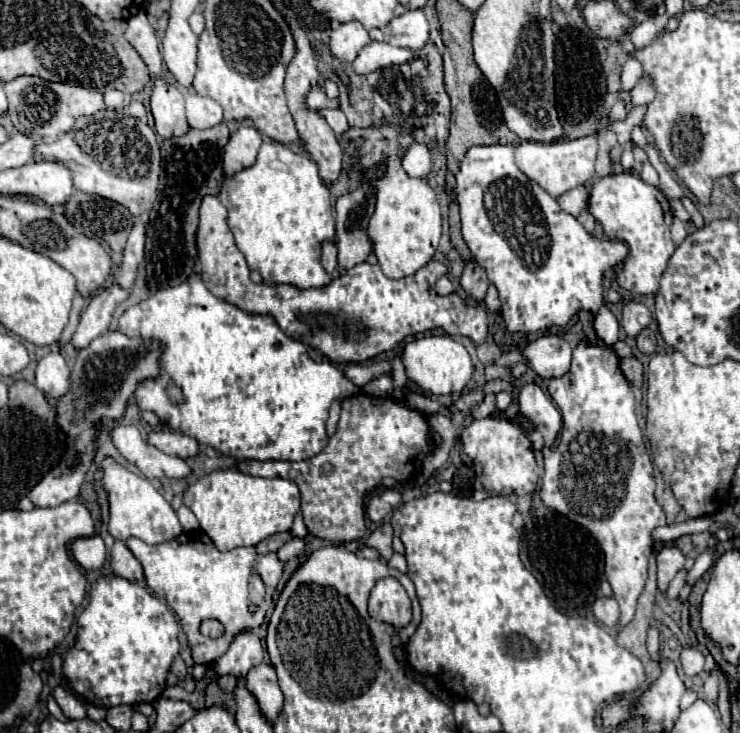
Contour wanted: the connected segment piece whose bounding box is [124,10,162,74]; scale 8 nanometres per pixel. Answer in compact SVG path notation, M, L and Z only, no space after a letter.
M140 10L136 16L132 16L128 20L128 30L124 36L132 44L132 48L140 54L140 58L148 66L150 74L160 74L162 56L160 56L160 48L158 48L158 38L156 38L154 28L150 26L144 10Z

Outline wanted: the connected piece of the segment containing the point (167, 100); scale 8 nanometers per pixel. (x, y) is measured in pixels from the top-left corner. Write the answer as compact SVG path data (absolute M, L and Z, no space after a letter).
M158 82L152 92L150 106L156 120L156 132L162 138L174 138L190 130L184 114L184 96L176 86Z

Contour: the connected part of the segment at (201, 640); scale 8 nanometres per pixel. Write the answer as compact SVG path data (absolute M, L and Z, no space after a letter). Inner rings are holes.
M200 530L188 532L188 538L182 536L182 538L156 544L156 546L150 546L138 538L130 538L126 540L126 546L140 560L146 574L148 588L156 596L164 598L168 606L178 614L182 630L186 632L186 638L188 638L188 646L192 650L192 660L204 666L210 666L216 658L220 658L228 650L236 634L258 628L264 622L266 610L272 604L272 594L276 592L278 580L282 578L282 572L284 572L284 562L276 556L276 552L258 554L254 546L220 552L214 546L214 542L208 538L208 534ZM258 558L266 558L266 572L260 572L266 584L266 600L252 614L248 610L248 578L252 574L258 574L258 570L262 568ZM210 618L224 624L224 634L220 638L202 636L200 624L202 620L210 620Z

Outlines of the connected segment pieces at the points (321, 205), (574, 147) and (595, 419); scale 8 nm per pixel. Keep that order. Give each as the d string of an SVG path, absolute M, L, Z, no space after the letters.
M266 140L254 166L224 180L220 202L228 208L228 226L248 268L258 270L266 284L318 288L332 280L320 264L322 242L336 238L330 190L308 156Z
M584 136L578 140L558 140L552 144L524 140L516 146L516 164L532 182L540 184L552 198L558 198L576 186L584 186L594 176L596 154L596 136Z
M582 340L574 350L570 372L562 378L552 378L548 384L548 392L562 412L564 428L560 430L558 444L560 460L554 462L554 458L546 456L540 498L548 508L556 510L558 514L564 514L566 518L572 518L598 540L600 548L606 554L606 580L610 582L614 598L622 612L618 628L624 628L634 616L636 600L646 582L648 558L654 546L652 532L654 528L666 524L664 510L658 506L654 498L654 470L636 420L632 386L620 372L620 358L612 348L590 346Z

